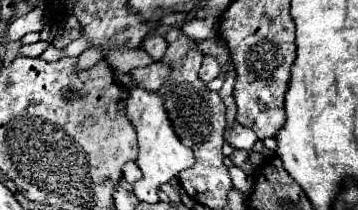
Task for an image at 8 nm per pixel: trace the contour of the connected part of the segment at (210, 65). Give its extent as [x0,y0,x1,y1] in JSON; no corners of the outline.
[199,57,219,83]

